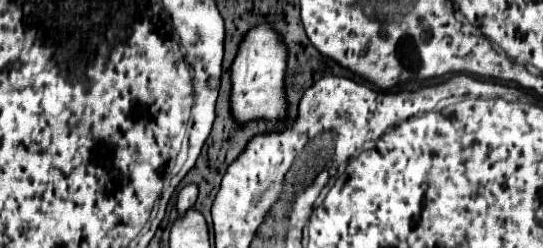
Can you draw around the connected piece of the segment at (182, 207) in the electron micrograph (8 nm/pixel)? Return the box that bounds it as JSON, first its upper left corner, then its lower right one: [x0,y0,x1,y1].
[177,184,197,214]

